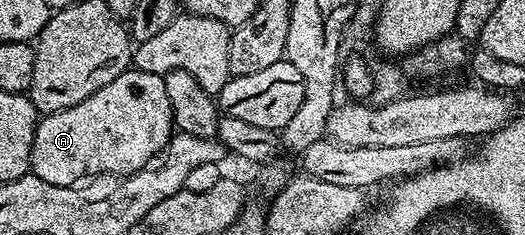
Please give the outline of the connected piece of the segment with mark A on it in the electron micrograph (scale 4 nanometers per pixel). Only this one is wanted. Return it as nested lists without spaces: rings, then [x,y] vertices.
[[[130,68],[86,100],[38,121],[30,171],[56,187],[76,185],[94,174],[133,174],[164,151],[174,130],[164,77]]]

